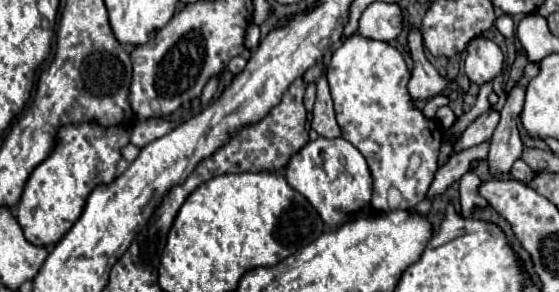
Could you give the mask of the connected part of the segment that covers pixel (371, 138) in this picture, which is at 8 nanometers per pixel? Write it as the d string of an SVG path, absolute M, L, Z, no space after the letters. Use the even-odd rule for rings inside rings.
M354 34L334 52L326 78L332 90L342 138L362 152L374 178L372 206L378 212L388 212L388 190L398 188L402 192L400 208L414 208L426 198L438 170L436 160L442 130L438 124L428 120L412 100L408 92L410 70L402 54L388 42L366 40L364 36ZM412 155L420 156L420 166L412 176L408 176Z

